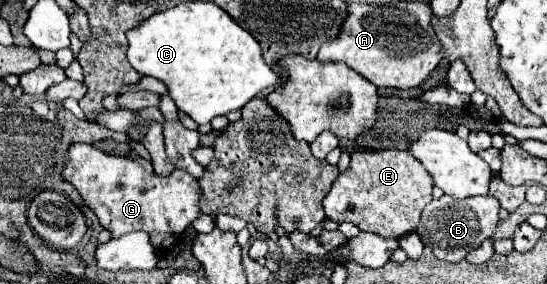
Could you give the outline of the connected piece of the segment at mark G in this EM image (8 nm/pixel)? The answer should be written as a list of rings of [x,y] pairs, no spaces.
[[[71,144],[65,158],[65,168],[61,170],[61,178],[81,194],[83,202],[95,212],[99,224],[109,230],[111,236],[123,236],[133,230],[143,230],[149,234],[151,244],[161,252],[171,250],[179,236],[185,232],[185,228],[201,216],[199,182],[185,170],[173,170],[169,176],[157,176],[151,162],[145,158],[129,160],[121,156],[109,156],[89,144]]]

